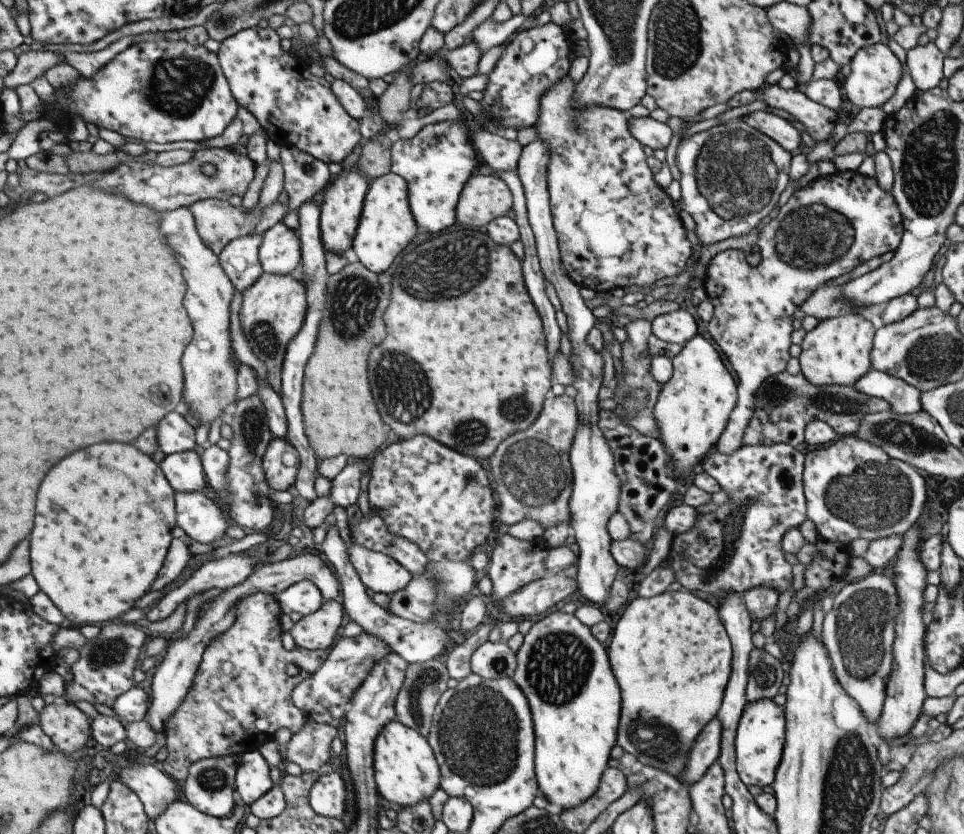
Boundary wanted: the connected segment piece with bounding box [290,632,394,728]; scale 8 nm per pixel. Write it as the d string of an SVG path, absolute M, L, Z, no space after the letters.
M363 632L355 637L342 636L331 648L325 662L320 664L309 678L306 678L292 690L290 699L303 714L305 721L323 723L337 728L347 711L350 698L361 686L373 668L374 662L391 652L394 652L391 647L375 635Z

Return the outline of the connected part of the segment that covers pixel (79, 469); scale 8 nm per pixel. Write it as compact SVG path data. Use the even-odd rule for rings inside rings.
M95 444L95 446L83 448L79 452L73 452L67 458L59 460L45 474L43 482L39 484L37 500L35 500L35 516L33 516L35 522L33 522L33 530L29 534L30 575L35 579L38 590L44 592L64 618L67 618L76 627L83 625L100 626L106 620L112 621L116 616L120 617L150 590L151 583L155 580L155 576L163 564L172 539L171 530L176 526L174 493L174 490L165 480L159 464L155 464L149 456L137 452L133 446L127 446L127 444Z

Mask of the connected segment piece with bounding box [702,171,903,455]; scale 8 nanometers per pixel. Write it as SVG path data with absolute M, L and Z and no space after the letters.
M836 171L830 175L819 176L818 179L812 181L808 186L800 187L795 189L791 196L787 199L785 204L777 207L771 215L771 220L768 224L765 224L761 230L758 232L758 237L755 244L759 248L760 260L756 266L751 266L745 261L745 257L741 250L738 249L727 249L716 253L710 258L706 265L705 274L703 277L702 287L705 289L707 299L711 301L711 306L713 306L713 314L711 319L707 324L707 332L709 336L713 339L713 342L719 346L721 354L727 358L729 366L733 369L736 379L737 387L737 400L735 406L729 413L725 428L723 432L719 435L719 438L714 446L717 453L721 455L733 454L739 447L743 446L742 436L747 426L750 416L754 411L754 402L756 399L756 390L760 387L760 384L771 375L779 374L785 371L785 364L789 360L789 352L787 351L789 345L792 343L790 339L790 334L792 333L793 326L791 321L793 320L793 314L795 310L803 304L803 301L819 286L841 276L841 274L847 274L848 271L852 271L856 266L859 266L862 262L868 261L873 257L879 257L885 252L894 251L901 240L901 235L903 232L902 218L890 191L883 190L878 184L874 177L864 177L861 176L857 171Z

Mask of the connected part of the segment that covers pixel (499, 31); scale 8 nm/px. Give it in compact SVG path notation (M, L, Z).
M522 13L512 16L509 20L505 20L502 23L496 23L491 20L491 17L487 17L472 34L472 40L477 43L479 50L482 54L493 48L493 46L499 46L505 44L509 40L511 33L515 34L517 28L525 22L528 16Z

